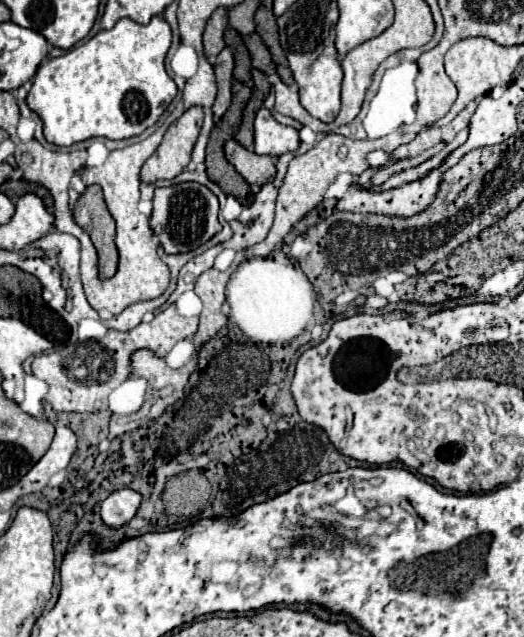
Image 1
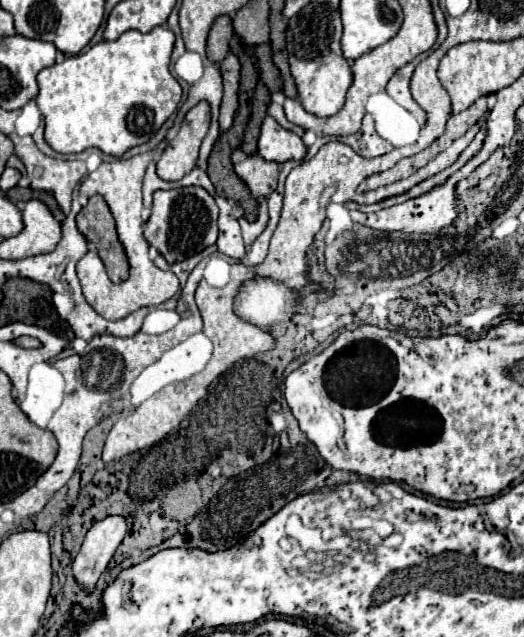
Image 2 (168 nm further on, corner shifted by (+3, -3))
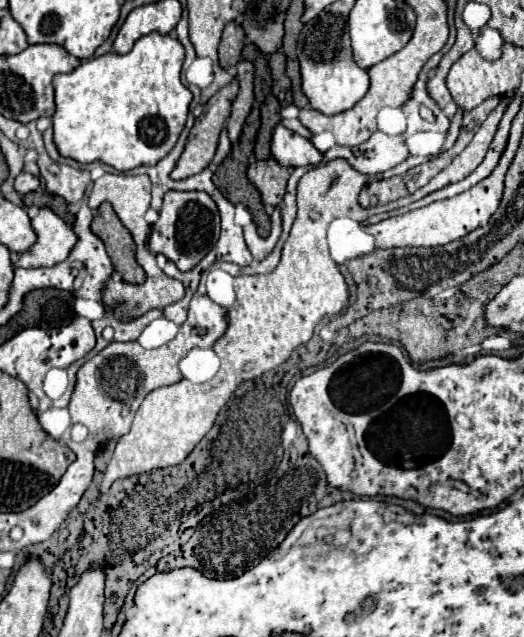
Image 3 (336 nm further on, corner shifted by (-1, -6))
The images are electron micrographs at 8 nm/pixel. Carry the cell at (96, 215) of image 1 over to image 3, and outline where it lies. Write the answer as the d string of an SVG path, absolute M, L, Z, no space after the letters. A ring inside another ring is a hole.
M102 202L98 206L90 230L104 242L106 252L120 278L128 284L142 284L146 274L134 258L136 246L132 234L124 228L124 224L120 222L120 218L116 216L116 212L108 202Z

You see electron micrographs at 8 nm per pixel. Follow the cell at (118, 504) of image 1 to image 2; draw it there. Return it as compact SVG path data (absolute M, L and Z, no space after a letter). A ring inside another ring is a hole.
M112 515L92 525L88 531L80 553L72 563L72 573L76 583L92 593L100 575L106 571L116 547L126 535L126 519Z

